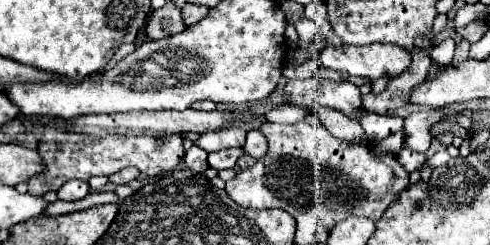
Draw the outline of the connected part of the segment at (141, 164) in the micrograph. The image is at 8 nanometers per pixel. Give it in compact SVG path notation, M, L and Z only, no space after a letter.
M43 127L43 137L37 147L45 161L45 171L29 179L31 195L45 195L47 191L59 191L59 187L71 179L89 181L95 175L113 175L125 167L137 167L145 175L161 175L173 171L185 155L181 135L167 137L117 137L109 135L105 139L95 139L83 133L71 133L57 127Z

